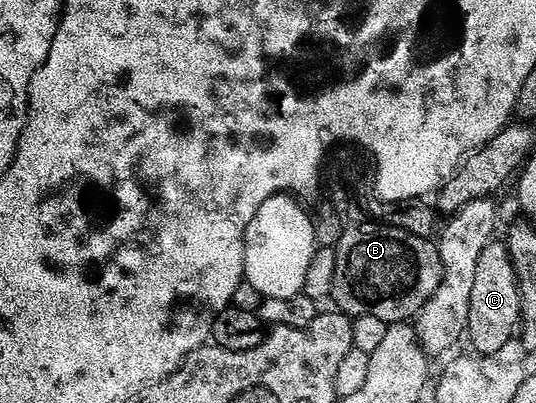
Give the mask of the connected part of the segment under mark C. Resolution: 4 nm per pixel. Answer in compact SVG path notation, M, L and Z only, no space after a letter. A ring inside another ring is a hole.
M493 240L482 248L478 256L478 265L474 272L474 285L470 292L470 308L466 338L472 341L471 349L478 354L498 352L502 344L513 341L520 321L520 289L516 283L514 264L508 255L507 245L503 241Z

